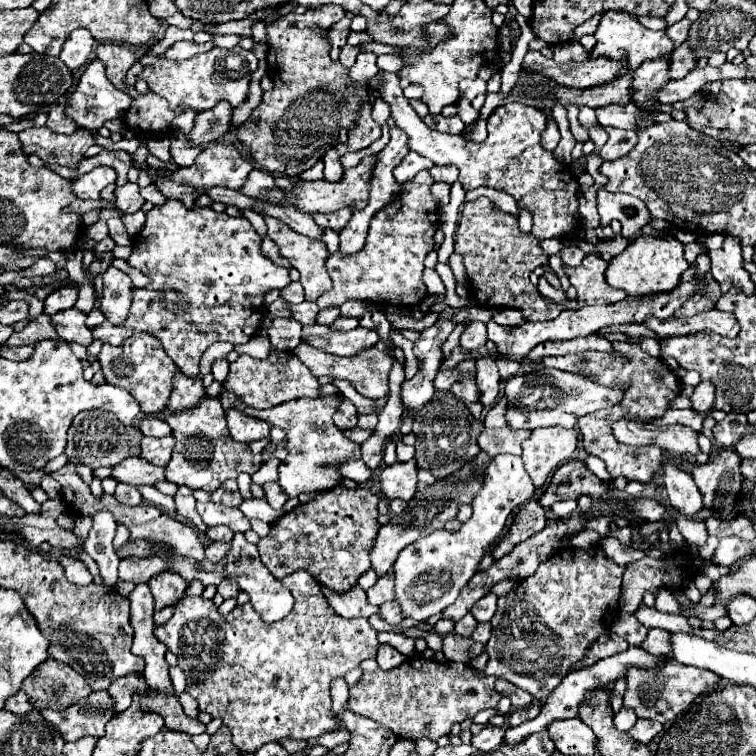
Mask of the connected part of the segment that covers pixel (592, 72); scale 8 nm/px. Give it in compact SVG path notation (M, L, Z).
M528 49L524 57L524 69L536 71L546 77L552 77L558 85L584 89L600 83L608 83L626 73L626 65L612 59L596 59L596 61L582 61L582 63L556 63L554 59L546 59L540 51Z

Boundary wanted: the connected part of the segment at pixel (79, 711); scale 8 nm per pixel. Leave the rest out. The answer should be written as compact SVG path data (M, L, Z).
M96 691L64 711L44 709L40 715L60 731L64 741L78 741L88 735L102 737L104 725L114 717L114 701L106 691Z

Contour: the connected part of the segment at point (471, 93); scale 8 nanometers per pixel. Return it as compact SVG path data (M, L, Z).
M462 79L460 81L460 95L468 101L472 101L474 97L487 93L486 81L482 79Z

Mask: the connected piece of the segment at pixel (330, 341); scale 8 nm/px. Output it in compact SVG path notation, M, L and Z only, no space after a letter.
M356 327L352 331L332 331L326 337L306 337L304 343L318 347L326 353L334 355L356 355L356 351L372 347L380 341L378 333L374 329Z

